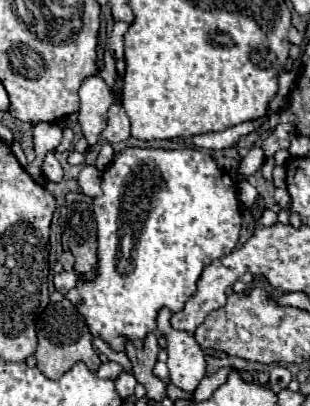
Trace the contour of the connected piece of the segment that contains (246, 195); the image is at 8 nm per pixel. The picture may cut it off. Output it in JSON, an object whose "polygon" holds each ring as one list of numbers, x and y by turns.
{"polygon":[[242,181,242,183,238,185,238,195,240,195,240,201,244,203,244,207,246,207,246,209,250,209,258,193,256,193,256,189,254,189,248,181]]}

